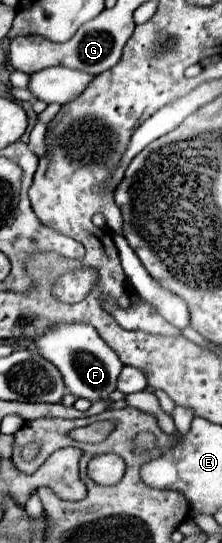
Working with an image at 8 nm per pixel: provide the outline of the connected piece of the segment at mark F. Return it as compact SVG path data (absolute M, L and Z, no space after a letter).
M56 324L32 342L36 350L60 370L66 390L76 398L104 400L110 392L116 390L116 378L124 364L112 352L112 348L100 338L96 328L88 324Z

